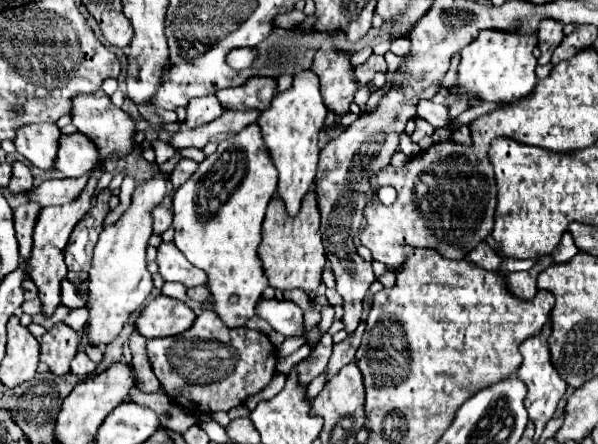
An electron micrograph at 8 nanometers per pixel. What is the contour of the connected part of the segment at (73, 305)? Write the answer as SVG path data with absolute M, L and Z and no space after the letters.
M64 280L62 282L62 304L70 310L76 310L76 308L82 308L84 306L84 298L80 298L76 292L74 292L74 286Z

